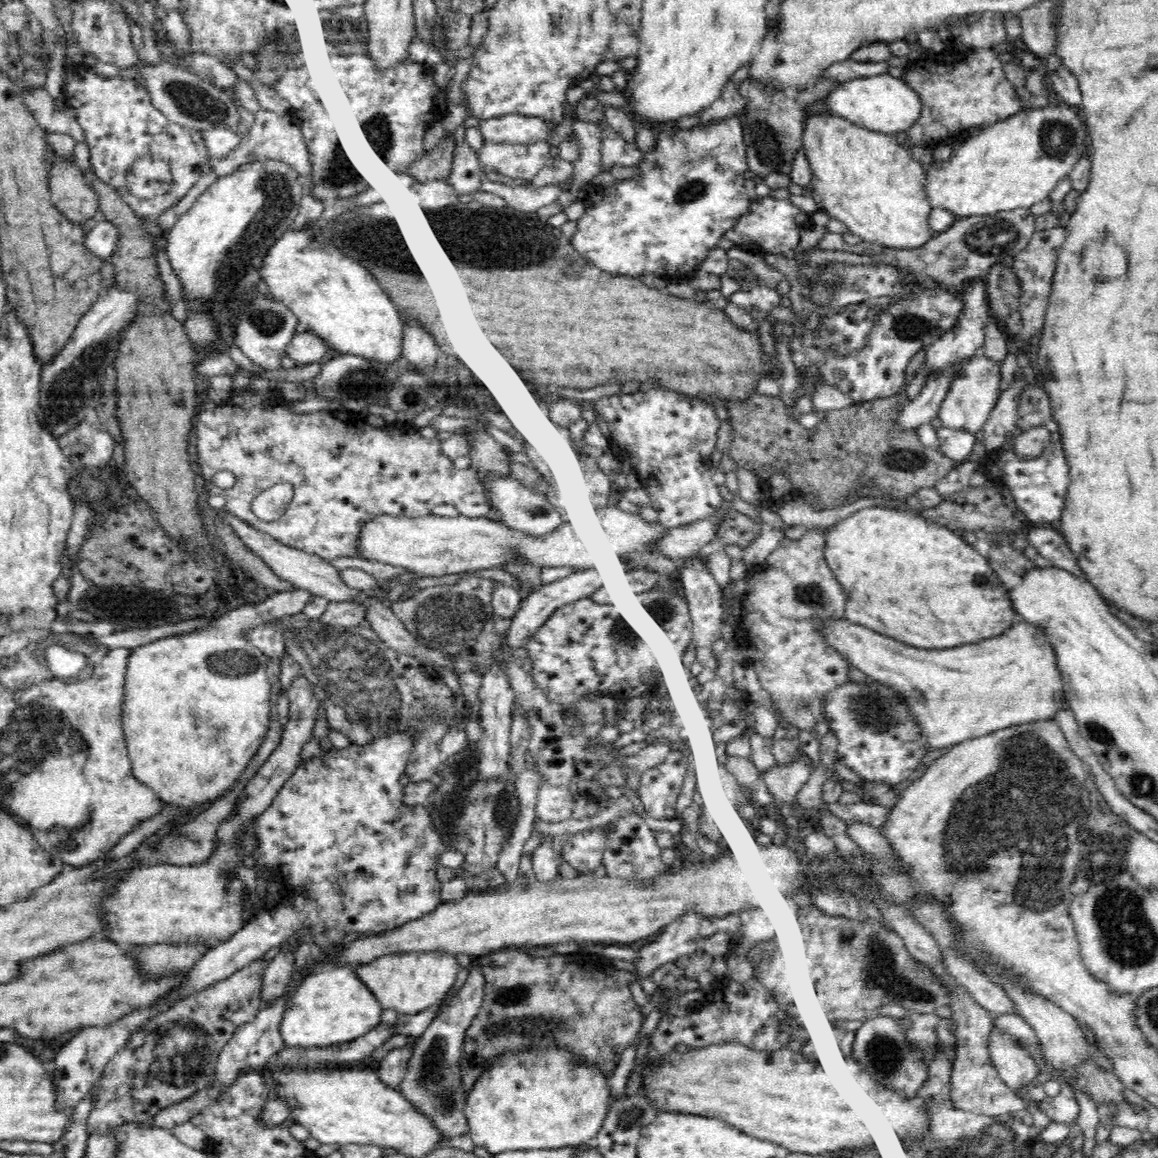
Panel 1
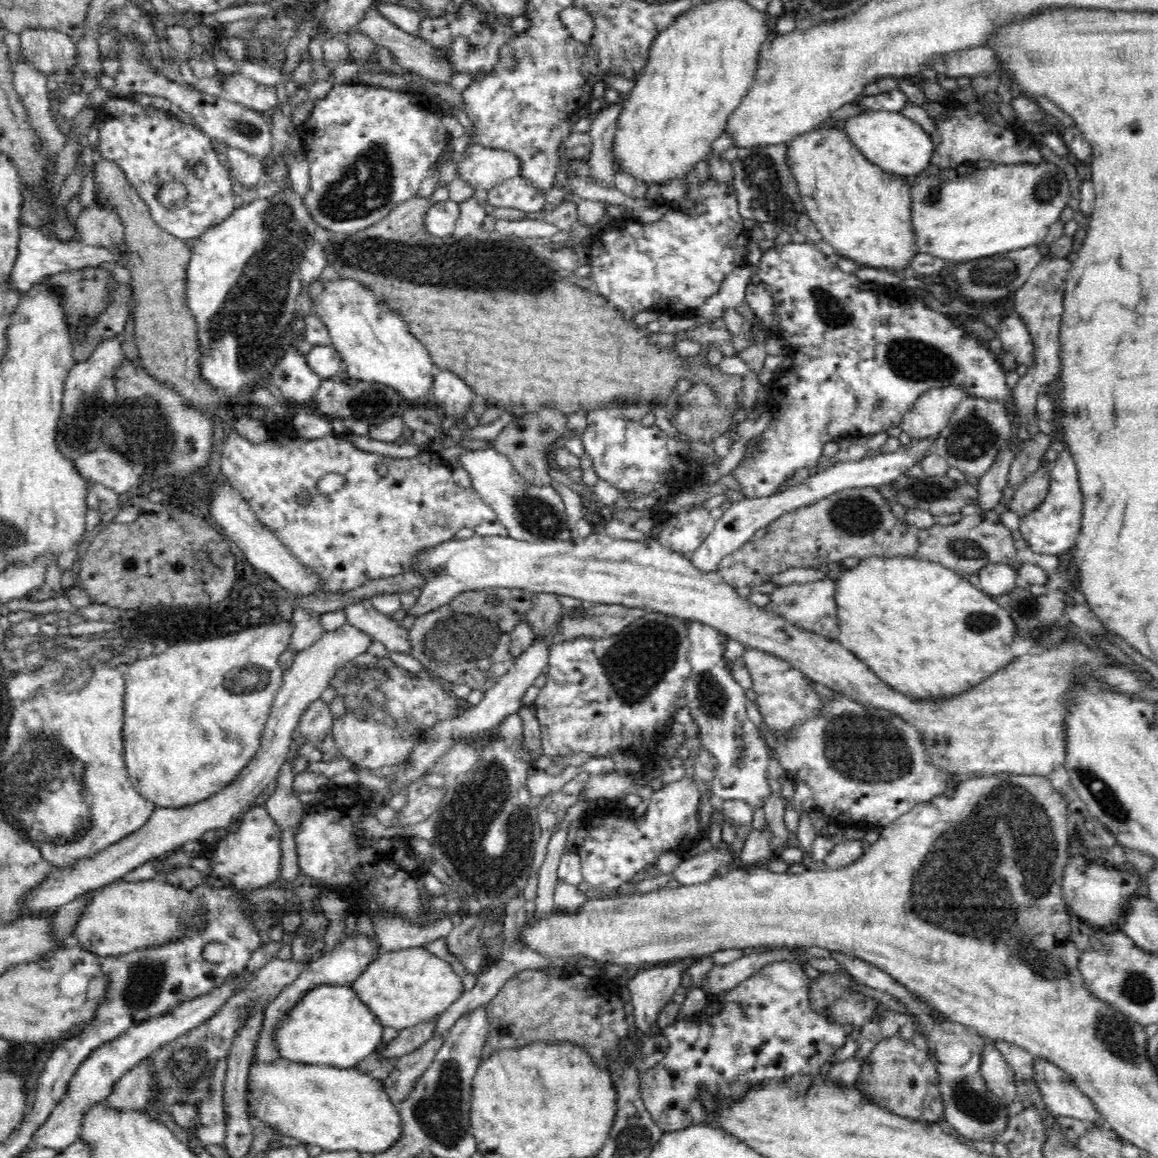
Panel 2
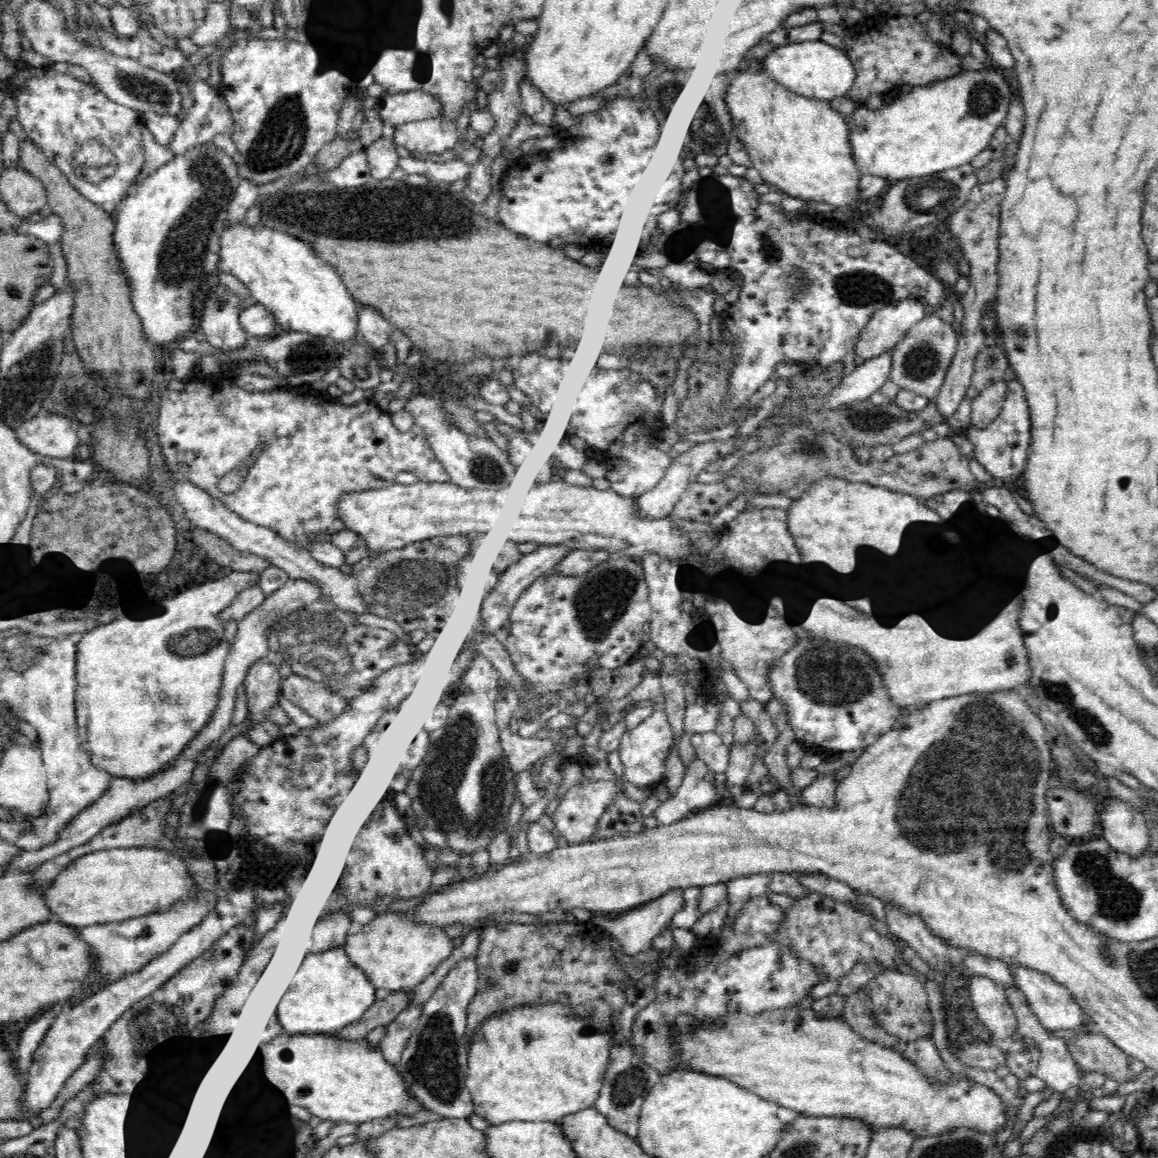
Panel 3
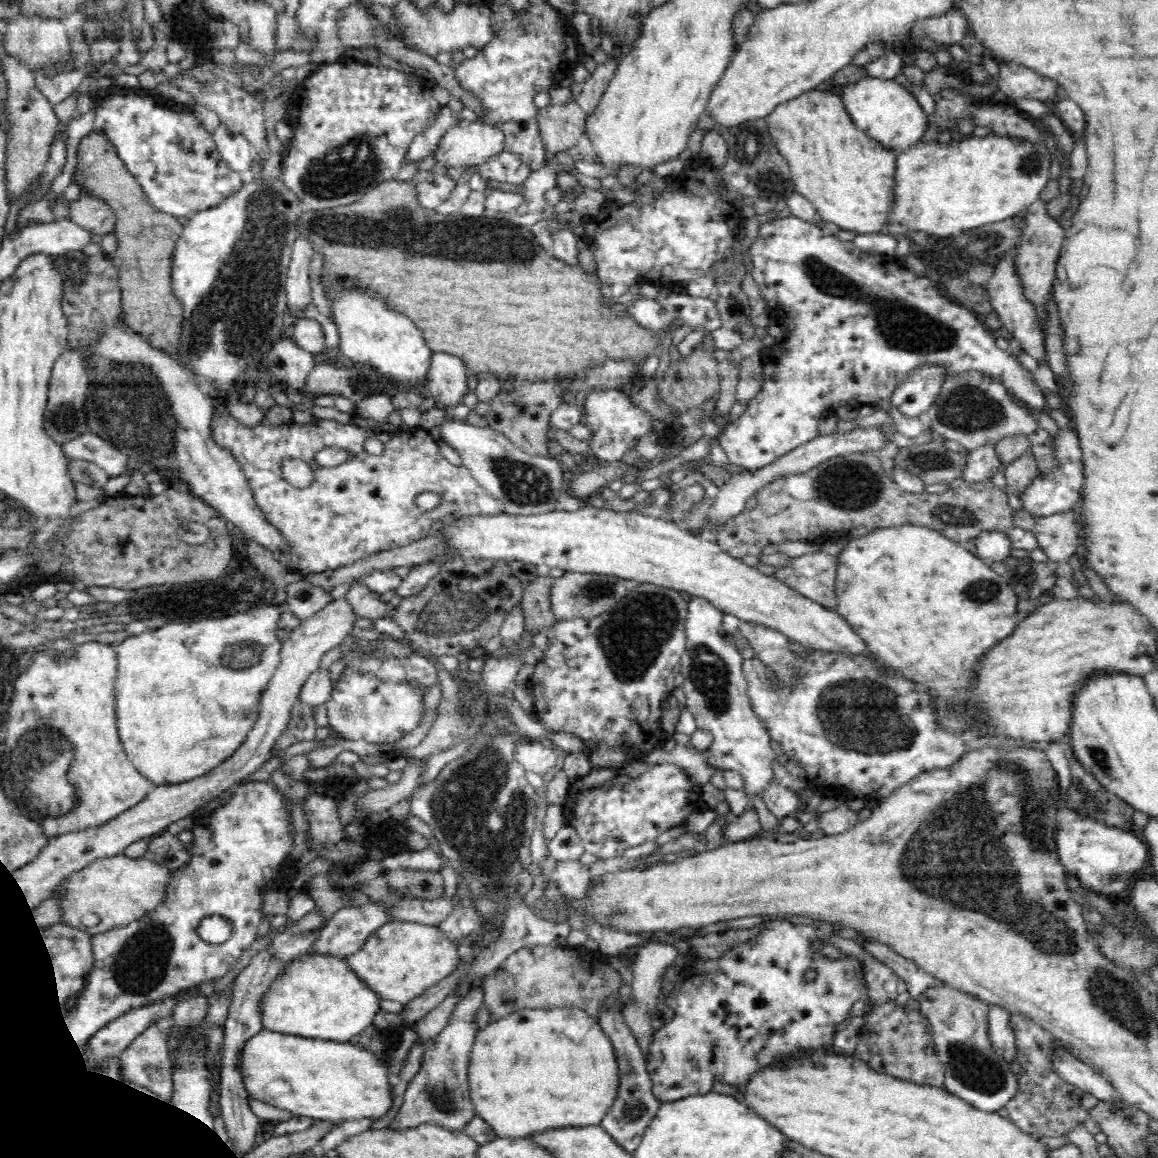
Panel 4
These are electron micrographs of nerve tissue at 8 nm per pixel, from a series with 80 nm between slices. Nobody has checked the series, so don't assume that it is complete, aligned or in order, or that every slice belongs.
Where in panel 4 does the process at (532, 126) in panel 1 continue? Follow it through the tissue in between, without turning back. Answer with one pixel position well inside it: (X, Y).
(470, 143)

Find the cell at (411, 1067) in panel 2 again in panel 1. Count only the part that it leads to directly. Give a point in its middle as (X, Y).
(393, 1067)

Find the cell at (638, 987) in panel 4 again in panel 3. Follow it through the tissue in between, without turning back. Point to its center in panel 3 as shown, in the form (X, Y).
(636, 931)

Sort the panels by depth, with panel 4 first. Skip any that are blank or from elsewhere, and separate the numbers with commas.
4, 2, 3, 1

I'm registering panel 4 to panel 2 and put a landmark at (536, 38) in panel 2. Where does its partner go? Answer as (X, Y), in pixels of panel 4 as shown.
(524, 12)

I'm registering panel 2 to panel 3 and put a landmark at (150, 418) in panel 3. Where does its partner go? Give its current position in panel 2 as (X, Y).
(214, 452)

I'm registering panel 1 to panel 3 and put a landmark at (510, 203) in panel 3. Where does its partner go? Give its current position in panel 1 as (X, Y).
(594, 232)

